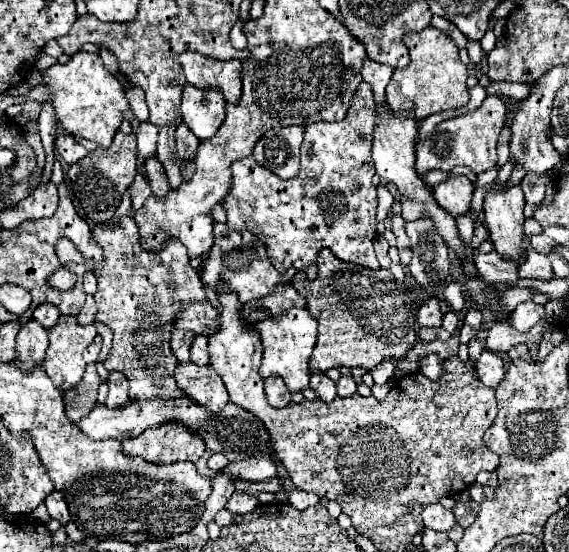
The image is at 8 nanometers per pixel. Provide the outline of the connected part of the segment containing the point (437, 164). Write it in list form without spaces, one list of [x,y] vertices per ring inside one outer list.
[[[487,96],[477,110],[439,122],[425,140],[415,144],[415,170],[419,174],[427,174],[431,170],[447,172],[455,166],[469,166],[475,174],[479,174],[493,168],[497,164],[497,136],[505,126],[505,116],[507,106],[503,98]]]

